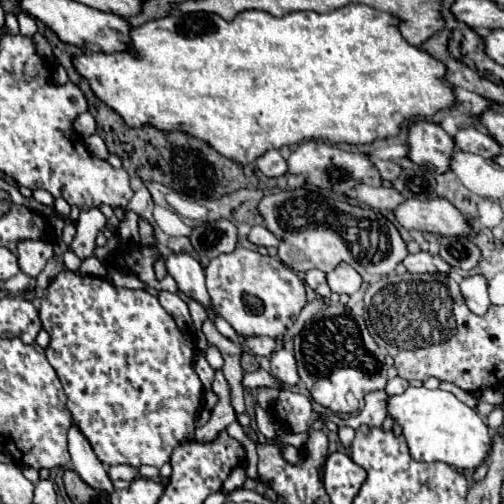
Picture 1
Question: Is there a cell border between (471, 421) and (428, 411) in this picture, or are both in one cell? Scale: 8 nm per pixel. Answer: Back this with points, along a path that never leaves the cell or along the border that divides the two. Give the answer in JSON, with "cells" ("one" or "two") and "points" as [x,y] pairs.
{"cells":"one","points":[[449,421]]}

